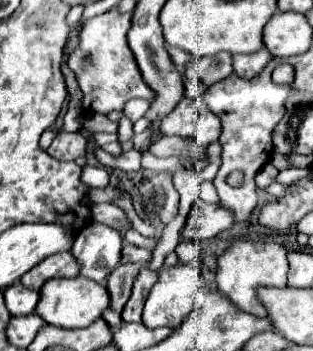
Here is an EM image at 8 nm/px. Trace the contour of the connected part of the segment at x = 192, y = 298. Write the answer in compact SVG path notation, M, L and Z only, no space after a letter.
M180 263L180 265L174 265L174 267L162 269L156 285L152 287L152 291L146 299L142 321L150 329L156 329L156 327L176 329L188 317L188 313L192 313L192 309L204 305L204 297L208 297L208 289L204 287L204 281L200 277L198 269L194 269L188 263L184 263L184 265Z

